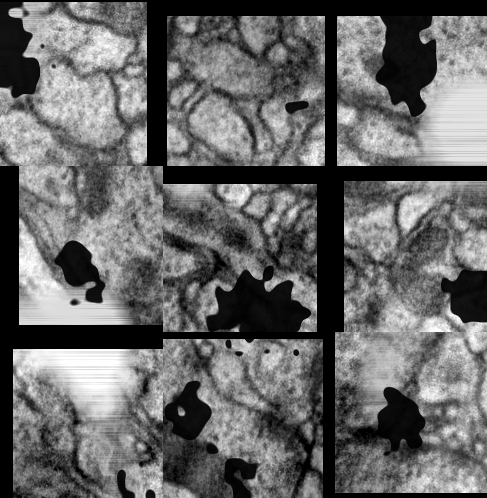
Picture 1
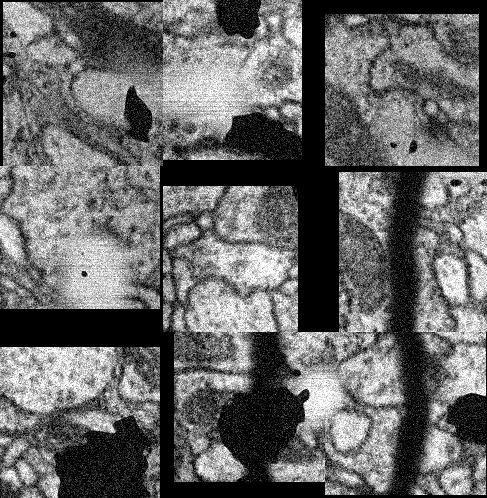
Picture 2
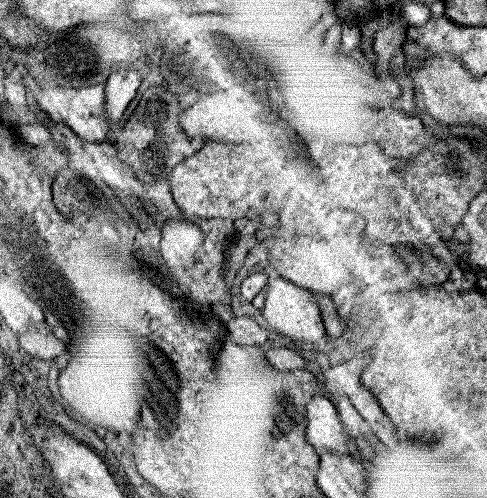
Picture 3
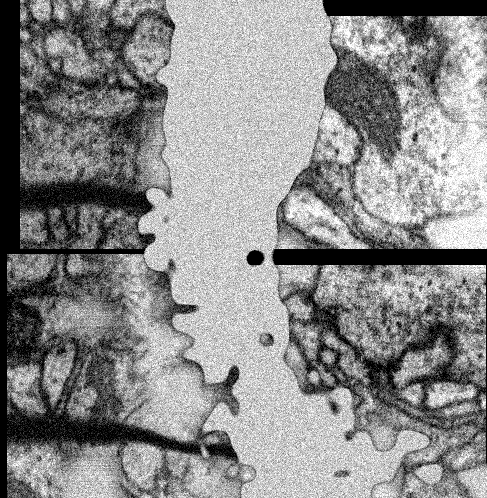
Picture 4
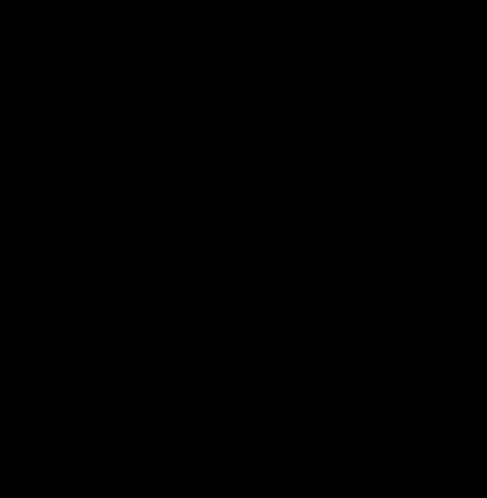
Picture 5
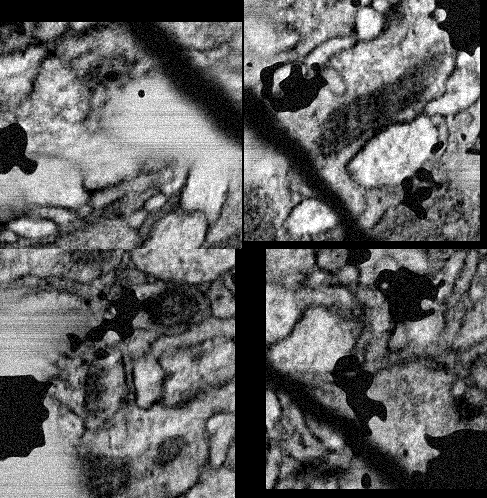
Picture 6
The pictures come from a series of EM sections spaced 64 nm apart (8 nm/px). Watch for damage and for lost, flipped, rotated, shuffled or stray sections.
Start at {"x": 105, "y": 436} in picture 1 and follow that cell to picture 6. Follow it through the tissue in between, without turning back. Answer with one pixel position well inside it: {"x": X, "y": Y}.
{"x": 172, "y": 240}

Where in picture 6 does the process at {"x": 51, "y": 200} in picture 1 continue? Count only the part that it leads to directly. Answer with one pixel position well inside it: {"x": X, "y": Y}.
{"x": 392, "y": 155}

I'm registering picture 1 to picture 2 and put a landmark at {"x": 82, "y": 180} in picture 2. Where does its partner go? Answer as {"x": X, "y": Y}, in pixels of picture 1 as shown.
{"x": 371, "y": 486}

